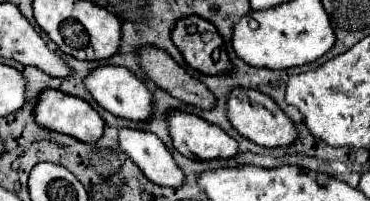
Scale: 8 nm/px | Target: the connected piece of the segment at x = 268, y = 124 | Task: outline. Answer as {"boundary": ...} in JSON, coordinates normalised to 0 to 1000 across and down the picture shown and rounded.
{"boundary":[[[630,443],[614,473],[608,522],[614,522],[614,592],[630,622],[630,642],[641,642],[657,682],[678,692],[695,721],[759,731],[759,721],[781,721],[803,692],[803,642],[792,632],[786,592],[749,532],[749,512],[738,493],[727,493],[722,473],[711,473],[700,453]]]}

